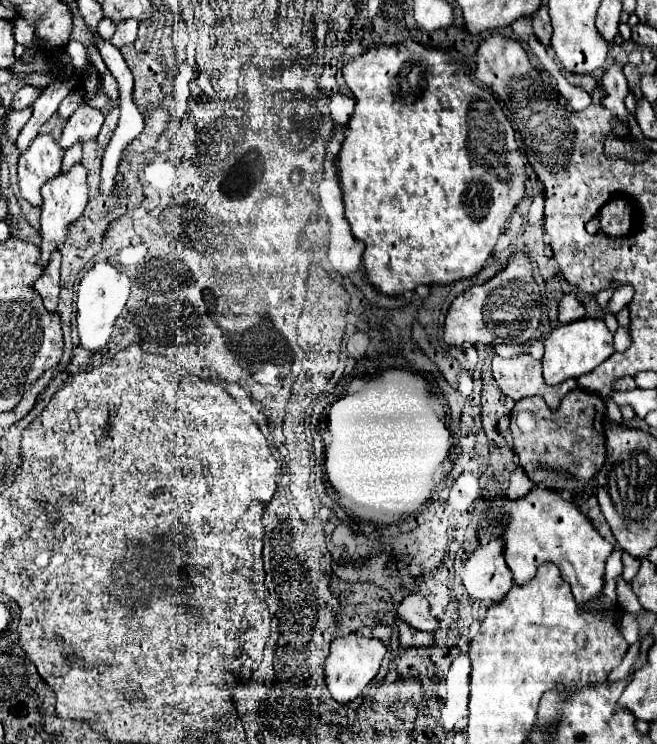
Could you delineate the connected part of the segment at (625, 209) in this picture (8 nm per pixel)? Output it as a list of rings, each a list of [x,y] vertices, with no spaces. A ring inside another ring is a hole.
[[[616,196],[612,198],[596,216],[596,220],[588,222],[586,228],[588,232],[606,232],[610,236],[626,236],[626,232],[632,232],[634,224],[634,208],[628,202],[628,198]]]

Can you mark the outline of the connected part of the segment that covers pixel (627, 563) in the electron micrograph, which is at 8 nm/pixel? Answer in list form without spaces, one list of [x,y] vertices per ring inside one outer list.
[[[622,554],[622,564],[624,564],[624,574],[622,574],[622,578],[626,580],[626,582],[630,582],[634,576],[636,576],[636,572],[638,572],[638,568],[640,568],[640,562],[636,560],[636,558],[632,558],[630,554]]]

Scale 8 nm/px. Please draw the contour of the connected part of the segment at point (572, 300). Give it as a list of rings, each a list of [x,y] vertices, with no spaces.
[[[564,294],[562,300],[560,300],[558,312],[560,312],[558,320],[560,320],[562,324],[568,324],[568,322],[576,322],[576,320],[584,318],[586,308],[578,302],[578,298],[576,298],[574,294]]]

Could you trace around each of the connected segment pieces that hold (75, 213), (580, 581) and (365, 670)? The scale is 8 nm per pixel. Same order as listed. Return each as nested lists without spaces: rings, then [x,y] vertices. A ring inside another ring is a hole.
[[[74,164],[68,172],[60,172],[48,184],[42,188],[42,220],[40,220],[40,234],[42,234],[42,256],[40,256],[40,266],[46,266],[50,260],[52,250],[60,248],[60,244],[66,238],[68,226],[84,212],[88,204],[88,182],[86,182],[86,166],[84,164]]]
[[[534,488],[520,500],[498,498],[490,510],[490,522],[500,520],[502,516],[508,518],[508,526],[504,526],[504,556],[516,584],[526,584],[540,564],[552,562],[570,584],[578,604],[584,606],[600,596],[604,586],[604,564],[614,546],[598,534],[572,500],[546,488]]]
[[[356,632],[348,634],[348,636],[334,638],[330,644],[330,656],[326,660],[326,676],[324,676],[332,698],[340,704],[348,704],[354,698],[358,698],[362,694],[364,686],[378,674],[384,654],[386,654],[386,646],[382,640],[366,638]]]

